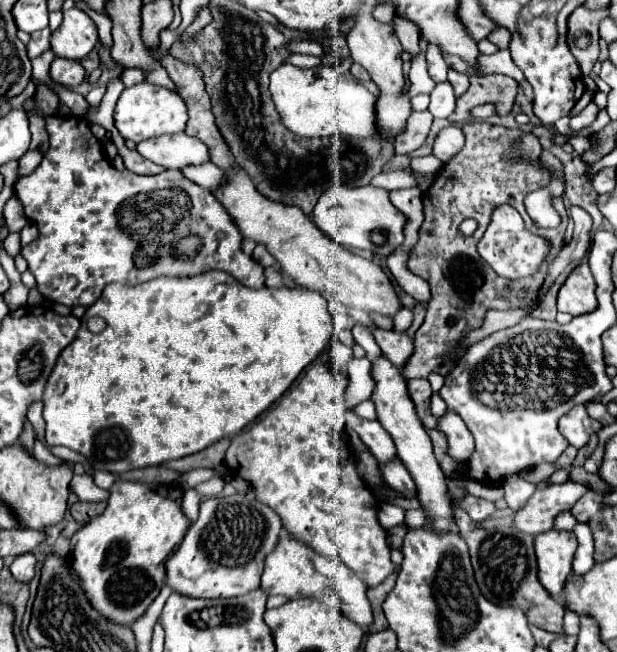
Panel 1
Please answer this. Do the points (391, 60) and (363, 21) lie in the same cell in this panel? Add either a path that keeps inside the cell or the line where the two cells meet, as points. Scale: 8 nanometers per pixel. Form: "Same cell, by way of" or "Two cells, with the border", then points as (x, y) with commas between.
Same cell, by way of (376, 47)

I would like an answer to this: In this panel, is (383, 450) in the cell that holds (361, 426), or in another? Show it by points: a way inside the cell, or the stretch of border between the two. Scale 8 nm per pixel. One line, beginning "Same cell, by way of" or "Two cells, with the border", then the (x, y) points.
Same cell, by way of (376, 446)

